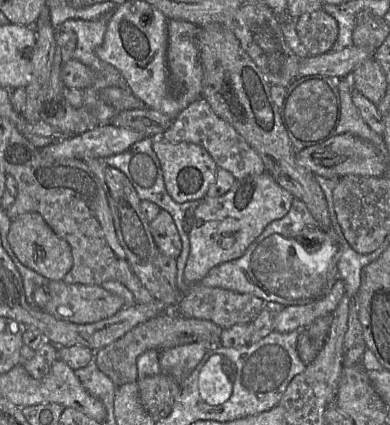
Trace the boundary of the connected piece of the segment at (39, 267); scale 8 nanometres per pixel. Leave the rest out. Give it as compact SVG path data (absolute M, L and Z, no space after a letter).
M27 212L11 220L8 243L26 267L49 280L63 280L73 266L73 256L69 243L57 235L37 212Z

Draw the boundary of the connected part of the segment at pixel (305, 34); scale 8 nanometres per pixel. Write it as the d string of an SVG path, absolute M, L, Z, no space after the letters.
M320 8L296 19L296 31L309 56L317 56L331 51L338 36L338 24Z

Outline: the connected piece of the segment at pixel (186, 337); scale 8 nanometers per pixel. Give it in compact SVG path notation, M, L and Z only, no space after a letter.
M168 311L137 325L121 338L96 350L94 361L99 370L107 375L115 386L119 387L127 383L137 382L137 359L145 351L151 349L160 351L198 341L219 344L222 331L223 328L212 321L186 318L173 311Z

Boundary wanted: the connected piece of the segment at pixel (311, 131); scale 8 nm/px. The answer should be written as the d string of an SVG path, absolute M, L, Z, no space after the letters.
M321 75L297 78L287 87L279 113L296 152L334 136L340 113L340 95L336 80Z

